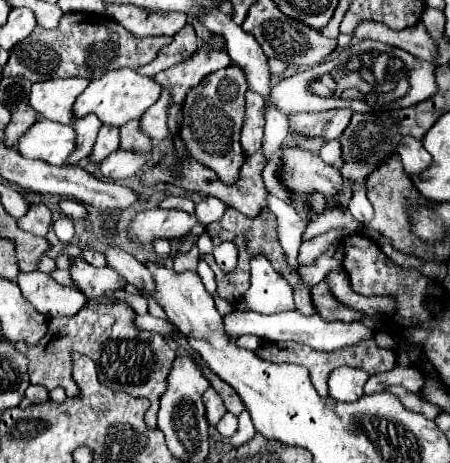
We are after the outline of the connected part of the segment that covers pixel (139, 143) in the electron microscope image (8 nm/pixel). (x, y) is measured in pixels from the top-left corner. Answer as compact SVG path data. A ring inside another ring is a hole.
M129 121L129 125L121 127L121 149L149 151L151 139L141 131L141 121Z

